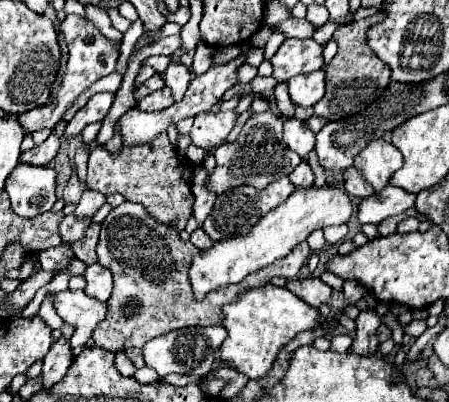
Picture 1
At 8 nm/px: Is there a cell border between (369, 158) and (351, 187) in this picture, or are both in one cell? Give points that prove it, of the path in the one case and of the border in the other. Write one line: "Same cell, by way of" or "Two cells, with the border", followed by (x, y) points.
Two cells, with the border (353, 166), (357, 167), (363, 173), (364, 179), (370, 182), (371, 188), (374, 188), (375, 192)

